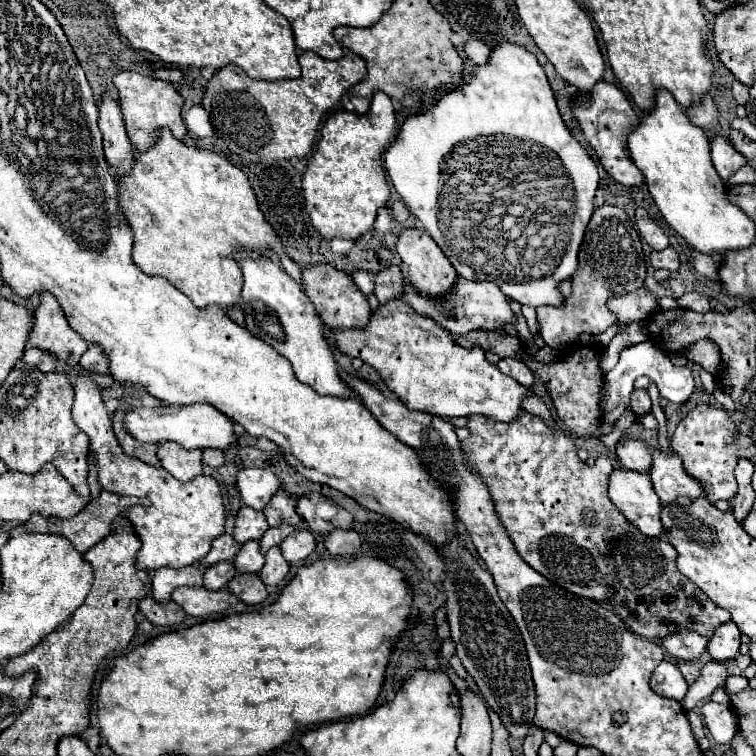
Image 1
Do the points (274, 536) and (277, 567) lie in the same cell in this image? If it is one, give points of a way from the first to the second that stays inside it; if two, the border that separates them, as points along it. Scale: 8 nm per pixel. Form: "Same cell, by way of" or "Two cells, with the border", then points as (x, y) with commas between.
Two cells, with the border (265, 555), (270, 551), (270, 548), (273, 548), (274, 546), (280, 547)

